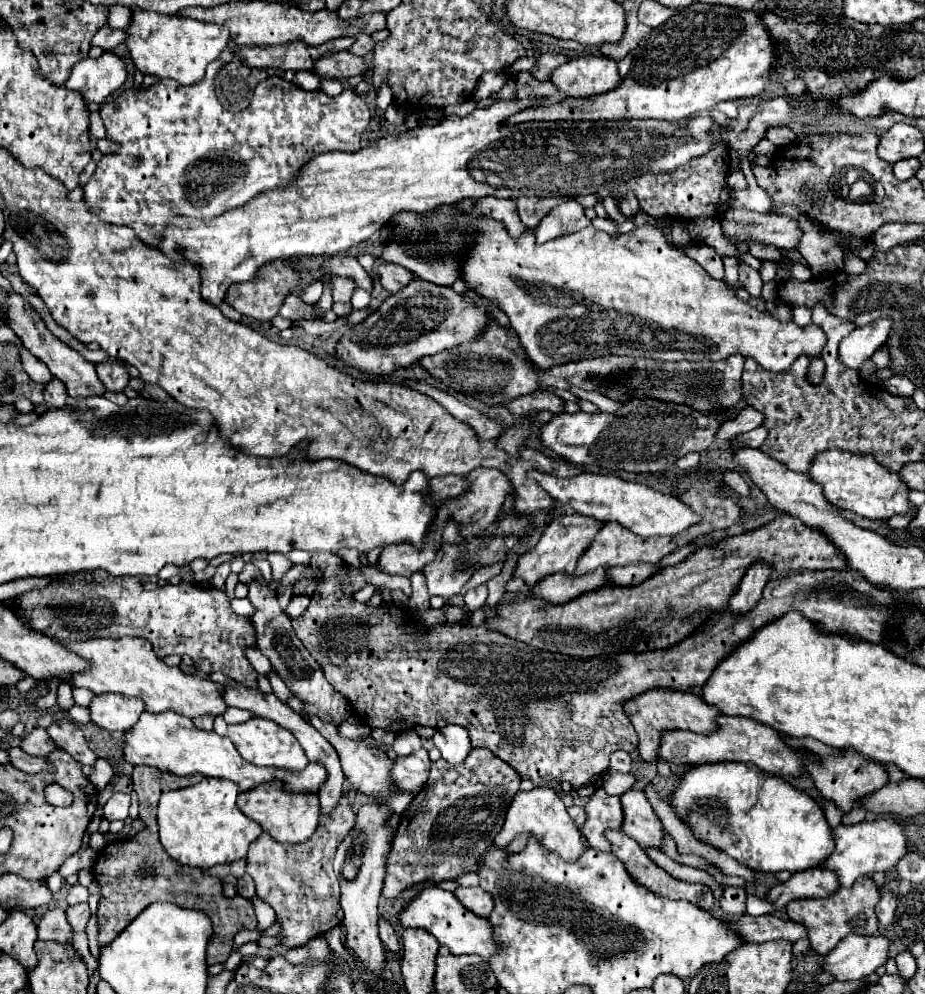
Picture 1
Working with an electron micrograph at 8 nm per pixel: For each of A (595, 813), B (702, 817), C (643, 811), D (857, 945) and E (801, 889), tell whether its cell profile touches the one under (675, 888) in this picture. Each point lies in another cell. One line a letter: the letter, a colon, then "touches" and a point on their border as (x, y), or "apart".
A: touches (607, 838)
B: apart
C: touches (631, 837)
D: apart
E: apart

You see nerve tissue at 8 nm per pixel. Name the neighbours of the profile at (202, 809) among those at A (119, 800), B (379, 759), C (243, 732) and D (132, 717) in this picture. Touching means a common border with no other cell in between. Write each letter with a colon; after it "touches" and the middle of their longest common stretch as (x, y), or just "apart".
A: apart
B: apart
C: apart
D: apart

